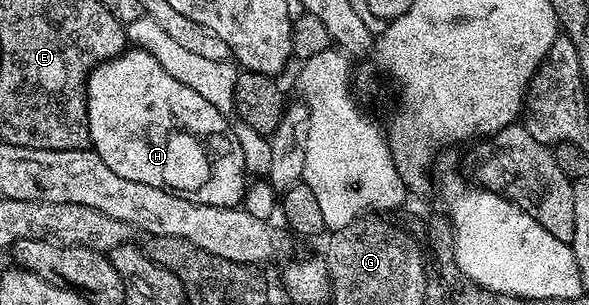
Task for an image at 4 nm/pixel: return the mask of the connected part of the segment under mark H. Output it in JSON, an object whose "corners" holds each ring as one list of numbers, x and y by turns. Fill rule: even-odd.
{"corners":[[127,49,116,59,111,59,108,63,98,63,91,70,91,76,87,79,87,120,91,138,90,150,95,151,97,157,101,157,101,161,105,161,105,165,109,165,109,169,113,169,113,173,117,173,117,177,125,177,125,181,141,181,141,185,153,185,157,189,172,191,175,195,185,197,189,201,197,201,201,205,238,207,244,202,242,200,243,186,246,185,247,179,249,180,249,172,245,165,245,157,241,153,241,145,235,136,235,127,233,123,230,123,232,120,217,109,213,109,213,105,209,105,209,101,205,101,205,97,193,93,193,89,189,89,189,85,181,85,181,81,177,81,177,77,169,77,169,73,165,73,165,69,161,69,161,61,157,61,157,57,153,57,148,51]]}

